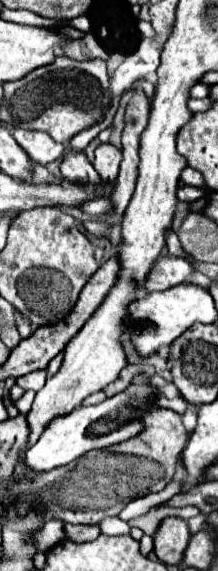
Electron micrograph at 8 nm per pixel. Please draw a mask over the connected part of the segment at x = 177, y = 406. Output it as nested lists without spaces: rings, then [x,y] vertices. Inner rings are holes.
[[[160,393],[160,399],[158,399],[158,405],[160,407],[168,407],[168,409],[174,409],[176,413],[184,415],[186,411],[190,411],[192,407],[182,399],[182,397],[174,397],[174,399],[166,399],[162,393]]]

